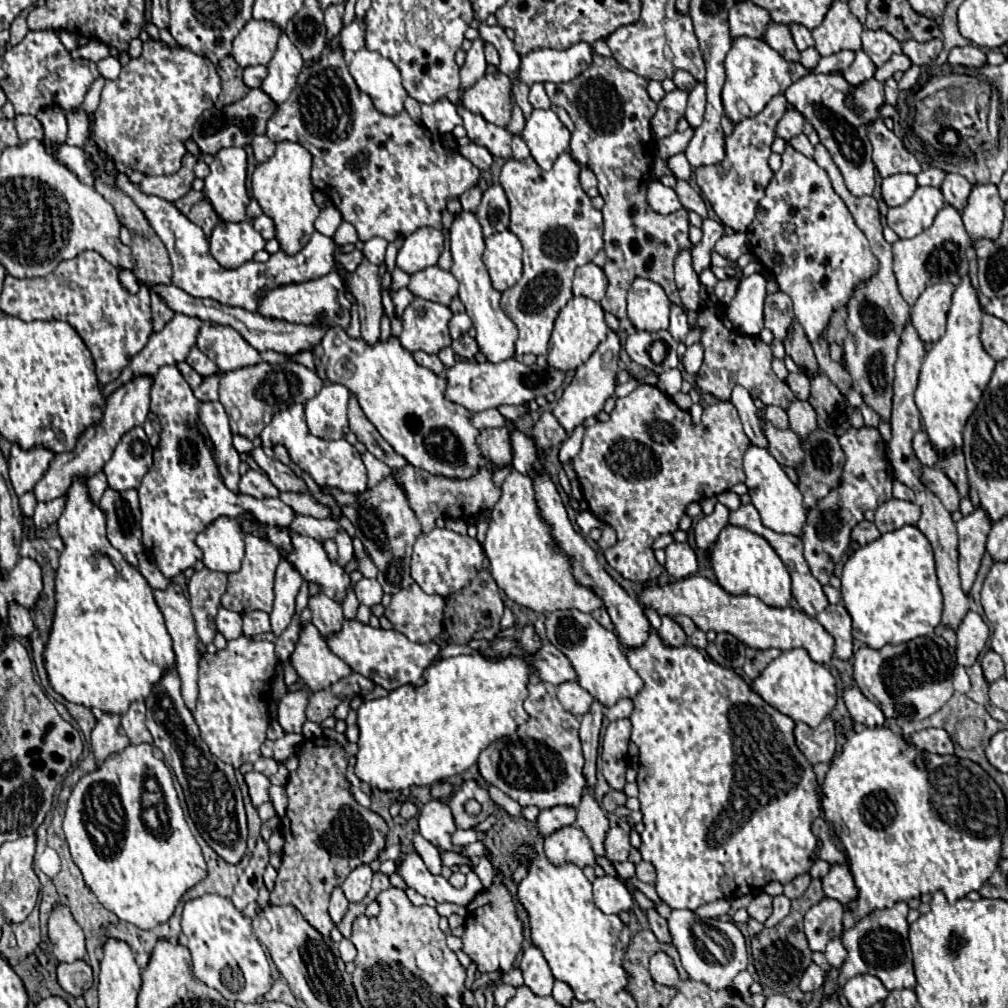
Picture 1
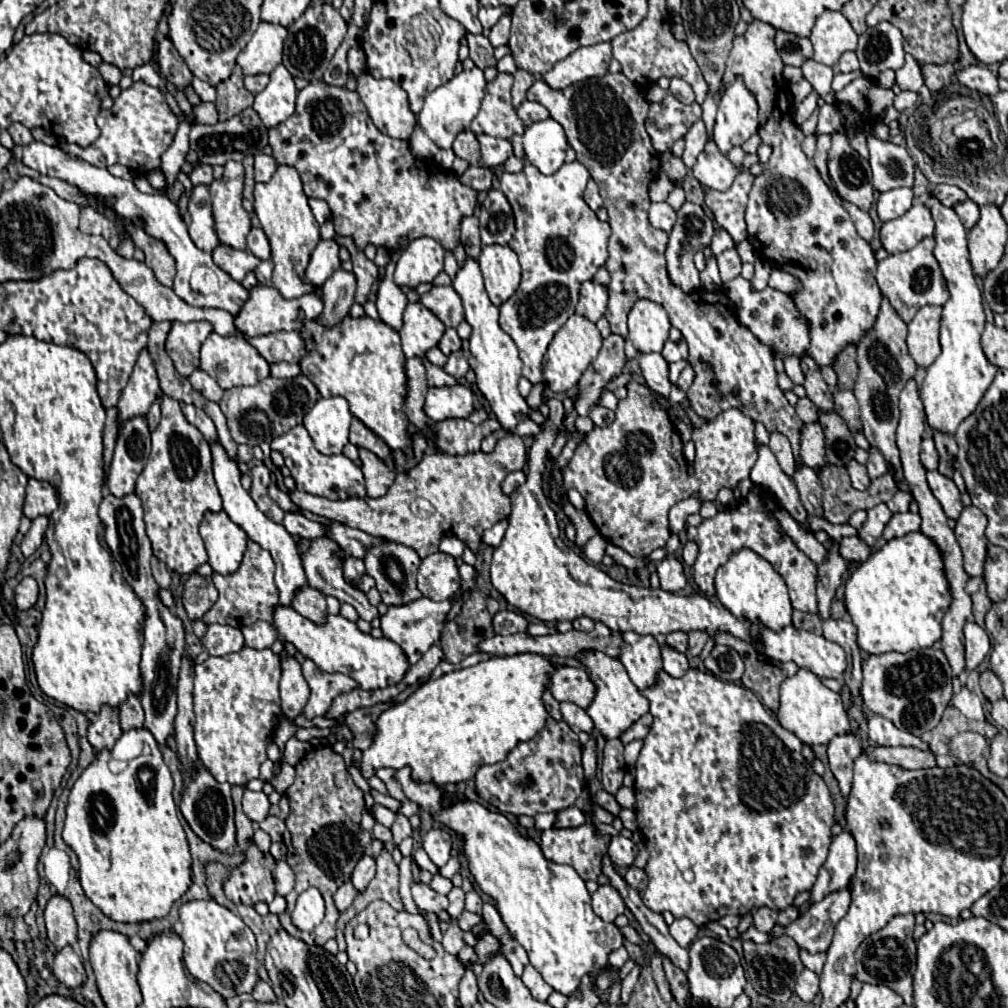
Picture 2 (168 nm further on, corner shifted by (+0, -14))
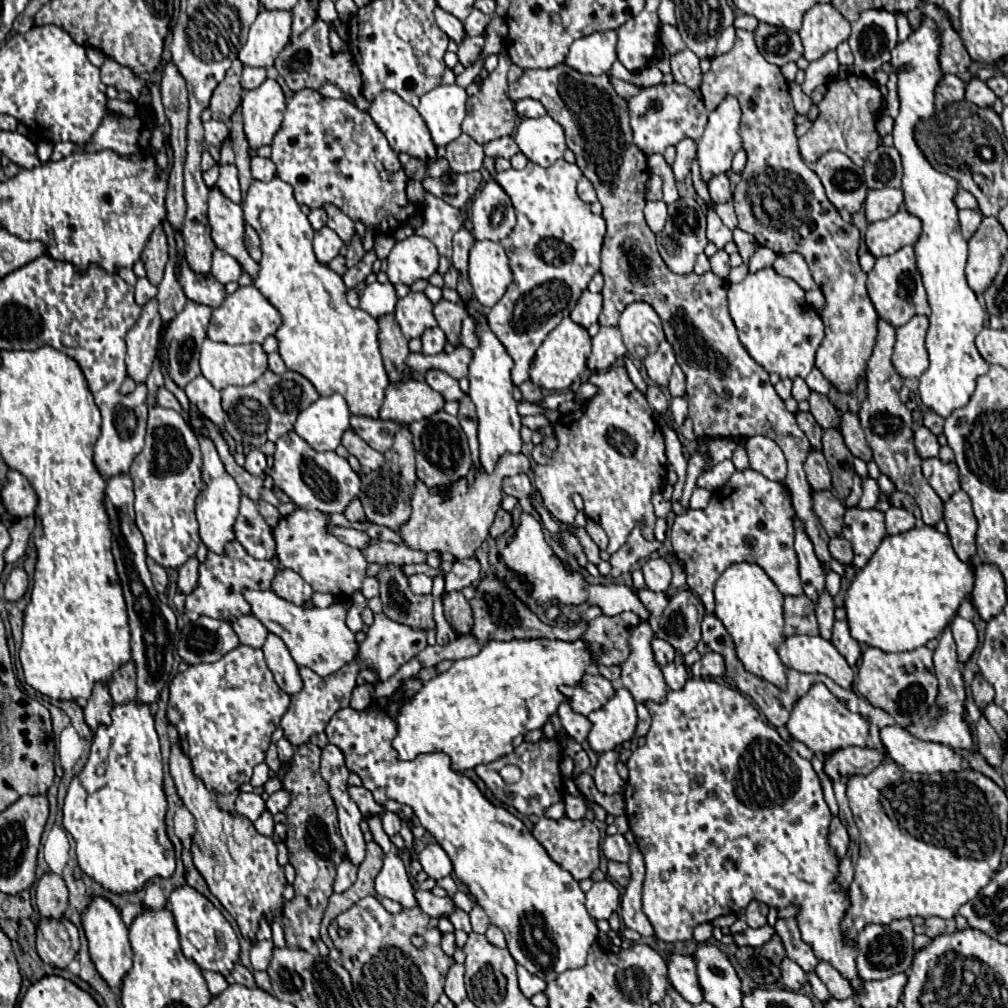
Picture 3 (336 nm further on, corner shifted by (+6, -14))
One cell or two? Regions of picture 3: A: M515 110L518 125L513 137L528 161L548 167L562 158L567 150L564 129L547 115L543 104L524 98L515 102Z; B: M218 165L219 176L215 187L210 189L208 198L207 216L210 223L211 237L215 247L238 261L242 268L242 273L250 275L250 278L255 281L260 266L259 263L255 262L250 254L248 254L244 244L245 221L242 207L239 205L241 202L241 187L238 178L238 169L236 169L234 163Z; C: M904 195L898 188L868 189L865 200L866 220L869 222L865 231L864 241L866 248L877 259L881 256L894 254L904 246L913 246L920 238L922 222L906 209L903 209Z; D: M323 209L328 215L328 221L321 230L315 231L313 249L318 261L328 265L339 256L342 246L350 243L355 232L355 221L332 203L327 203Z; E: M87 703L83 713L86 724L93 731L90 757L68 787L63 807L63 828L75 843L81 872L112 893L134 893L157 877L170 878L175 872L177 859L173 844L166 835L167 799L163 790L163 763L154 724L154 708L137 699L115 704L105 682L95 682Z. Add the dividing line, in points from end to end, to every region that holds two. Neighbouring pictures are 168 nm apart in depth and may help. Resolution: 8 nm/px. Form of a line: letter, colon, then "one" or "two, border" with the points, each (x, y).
A: two, border (546, 115), (535, 118), (523, 117), (518, 120)
B: two, border (215, 187), (225, 197), (238, 204)
C: two, border (902, 209), (898, 209), (885, 219), (869, 223)
D: two, border (326, 225), (336, 234), (345, 244)
E: two, border (114, 703), (109, 714), (110, 720), (106, 724), (99, 725), (93, 731)

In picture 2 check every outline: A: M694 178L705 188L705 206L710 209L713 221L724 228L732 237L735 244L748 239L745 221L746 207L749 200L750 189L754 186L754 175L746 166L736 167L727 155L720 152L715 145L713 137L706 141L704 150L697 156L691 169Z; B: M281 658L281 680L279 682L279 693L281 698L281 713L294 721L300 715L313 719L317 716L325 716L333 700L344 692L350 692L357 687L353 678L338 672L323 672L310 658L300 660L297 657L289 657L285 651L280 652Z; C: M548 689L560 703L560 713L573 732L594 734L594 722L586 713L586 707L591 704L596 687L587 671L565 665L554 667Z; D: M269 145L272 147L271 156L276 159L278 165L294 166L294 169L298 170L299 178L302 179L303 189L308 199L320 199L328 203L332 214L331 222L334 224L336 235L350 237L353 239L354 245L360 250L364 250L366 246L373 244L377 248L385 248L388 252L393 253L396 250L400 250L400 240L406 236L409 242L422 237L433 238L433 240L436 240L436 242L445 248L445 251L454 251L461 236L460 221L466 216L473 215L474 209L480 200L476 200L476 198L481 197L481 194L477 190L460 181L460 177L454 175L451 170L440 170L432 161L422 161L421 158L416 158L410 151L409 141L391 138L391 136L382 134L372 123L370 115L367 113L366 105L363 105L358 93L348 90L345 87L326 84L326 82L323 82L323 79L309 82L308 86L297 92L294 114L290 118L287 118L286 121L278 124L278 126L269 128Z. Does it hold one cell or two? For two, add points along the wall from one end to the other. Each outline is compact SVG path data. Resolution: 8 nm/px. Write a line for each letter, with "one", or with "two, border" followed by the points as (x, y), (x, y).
A: two, border (739, 167), (735, 178), (726, 189), (705, 189)
B: two, border (302, 660), (301, 675), (309, 690), (303, 714)
C: two, border (560, 703), (569, 700), (585, 709)
D: one

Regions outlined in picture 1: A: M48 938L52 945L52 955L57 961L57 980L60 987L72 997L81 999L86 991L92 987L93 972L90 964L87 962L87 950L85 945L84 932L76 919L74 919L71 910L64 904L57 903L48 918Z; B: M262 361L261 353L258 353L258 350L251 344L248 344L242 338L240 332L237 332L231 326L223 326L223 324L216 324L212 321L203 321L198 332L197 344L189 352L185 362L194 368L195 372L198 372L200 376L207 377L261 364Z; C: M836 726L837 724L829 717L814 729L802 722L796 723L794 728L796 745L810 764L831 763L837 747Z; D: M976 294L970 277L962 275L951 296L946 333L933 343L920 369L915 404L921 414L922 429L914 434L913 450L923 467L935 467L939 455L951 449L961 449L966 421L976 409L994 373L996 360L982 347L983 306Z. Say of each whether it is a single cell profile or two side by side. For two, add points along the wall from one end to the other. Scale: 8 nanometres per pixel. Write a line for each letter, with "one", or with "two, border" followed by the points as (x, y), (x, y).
A: two, border (85, 960), (79, 958), (57, 963)
B: two, border (196, 345), (219, 369), (220, 373)
C: one
D: two, border (922, 428), (925, 429), (929, 441), (939, 454)

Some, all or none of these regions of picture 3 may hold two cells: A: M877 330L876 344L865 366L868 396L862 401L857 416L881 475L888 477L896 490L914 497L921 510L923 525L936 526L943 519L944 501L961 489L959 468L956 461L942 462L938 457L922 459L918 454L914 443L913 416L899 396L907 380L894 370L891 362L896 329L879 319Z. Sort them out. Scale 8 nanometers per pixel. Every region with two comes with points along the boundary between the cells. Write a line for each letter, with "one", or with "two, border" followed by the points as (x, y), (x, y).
A: two, border (923, 459), (920, 464), (922, 475), (943, 501)

